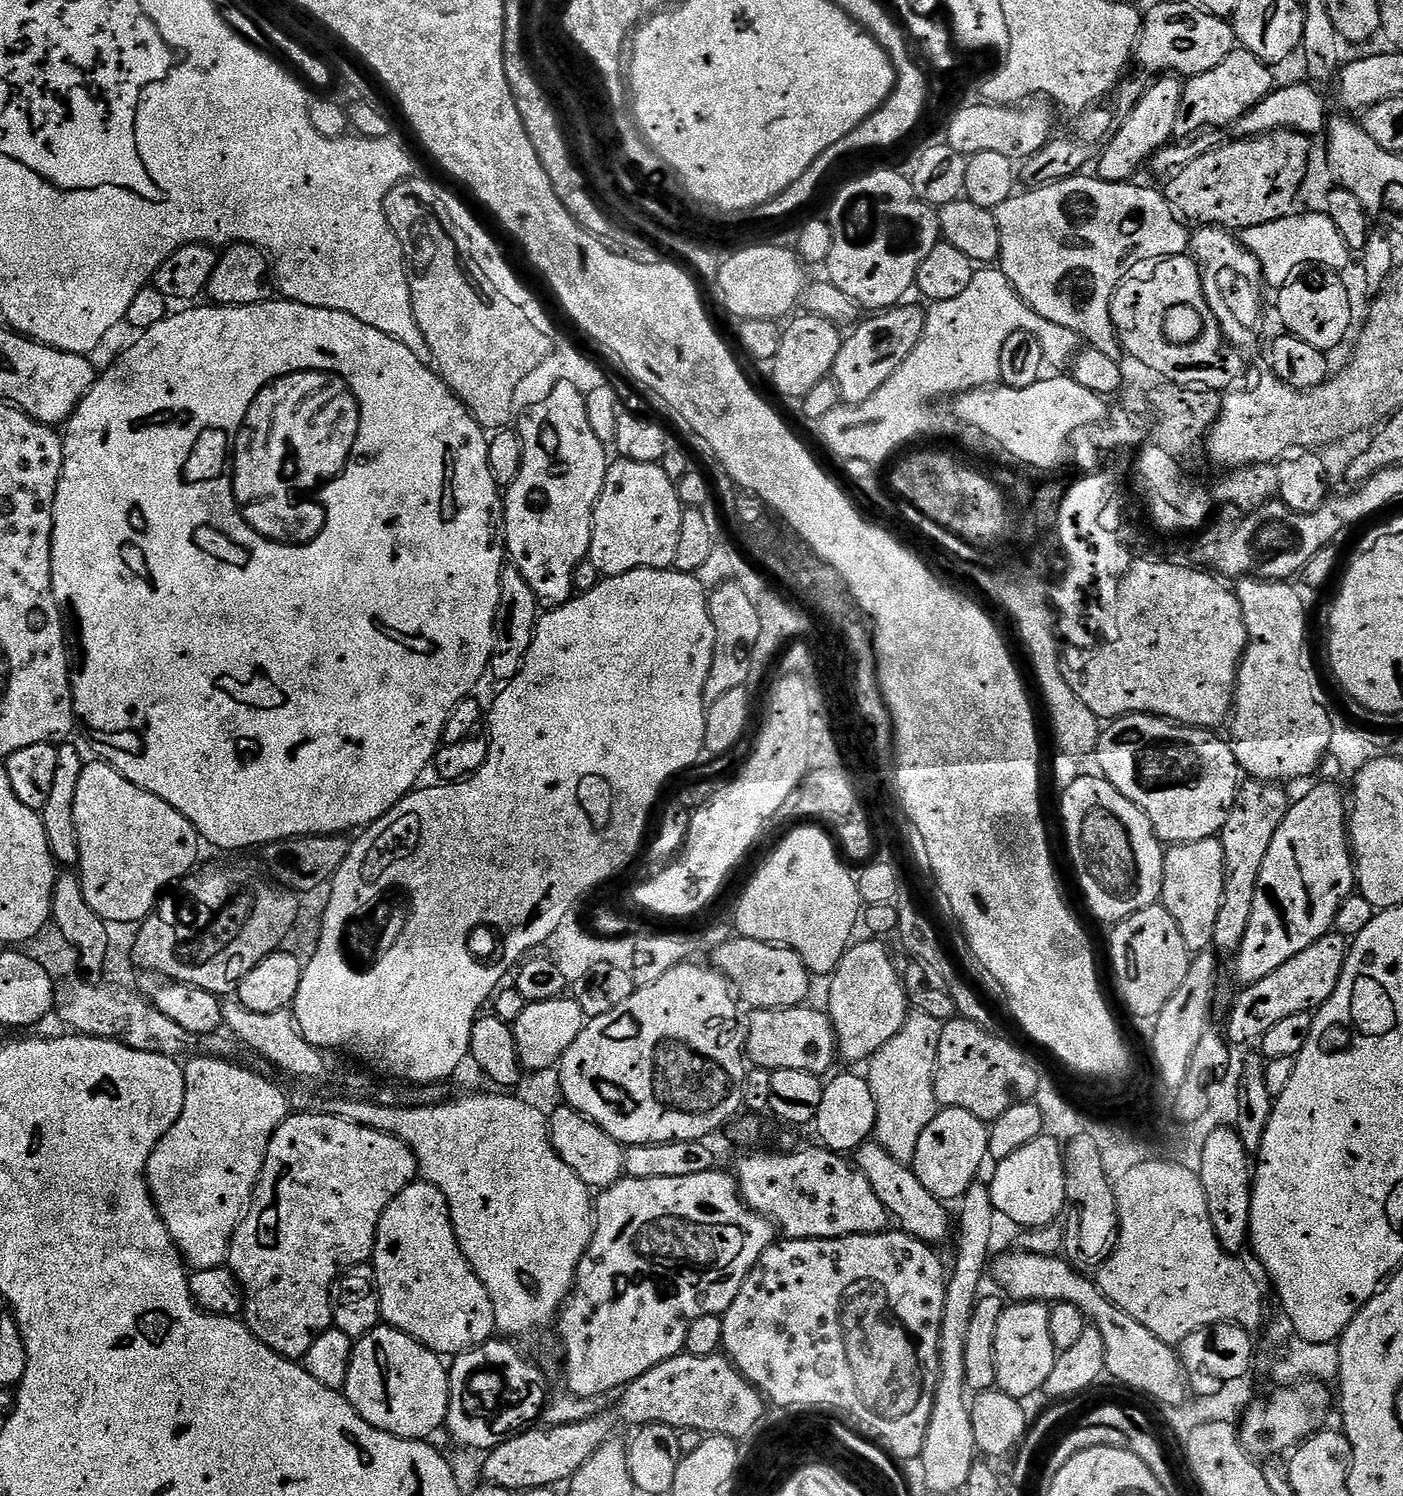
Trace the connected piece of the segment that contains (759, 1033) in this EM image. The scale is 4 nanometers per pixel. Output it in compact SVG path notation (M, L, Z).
M801 1006L799 1008L757 1008L746 1020L746 1056L755 1067L766 1068L769 1072L778 1070L806 1070L817 1074L837 1063L836 1031L827 1011Z

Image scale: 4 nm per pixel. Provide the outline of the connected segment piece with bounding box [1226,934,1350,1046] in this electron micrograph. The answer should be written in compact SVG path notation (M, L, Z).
M1329 934L1318 938L1314 946L1306 946L1302 954L1294 954L1290 962L1282 962L1282 966L1266 974L1266 978L1247 985L1228 1016L1226 1039L1229 1045L1252 1043L1255 1045L1264 1039L1266 1030L1282 1022L1282 1018L1290 1018L1303 1012L1315 1013L1316 1009L1327 1002L1330 994L1334 994L1342 978L1342 970L1349 951L1350 944L1345 937Z

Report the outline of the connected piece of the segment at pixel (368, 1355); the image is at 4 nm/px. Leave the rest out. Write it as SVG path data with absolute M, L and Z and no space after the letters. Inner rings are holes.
M381 1326L355 1341L350 1358L350 1374L346 1374L342 1391L350 1406L354 1406L354 1410L358 1410L360 1417L370 1426L403 1440L427 1441L432 1438L428 1436L445 1427L448 1419L450 1386L445 1361L425 1344L419 1344L397 1328Z

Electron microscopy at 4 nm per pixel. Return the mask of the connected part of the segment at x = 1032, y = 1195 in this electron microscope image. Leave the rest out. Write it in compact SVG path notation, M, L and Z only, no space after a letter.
M1045 1134L1034 1138L1034 1142L1022 1146L1022 1150L1010 1154L1010 1158L999 1161L995 1167L996 1173L993 1174L992 1180L990 1179L993 1206L1001 1217L1005 1216L1010 1223L1017 1224L1017 1229L1044 1228L1047 1224L1057 1223L1061 1219L1060 1215L1061 1217L1065 1215L1064 1204L1067 1205L1069 1199L1066 1188L1066 1170L1064 1169L1064 1148L1055 1135Z

